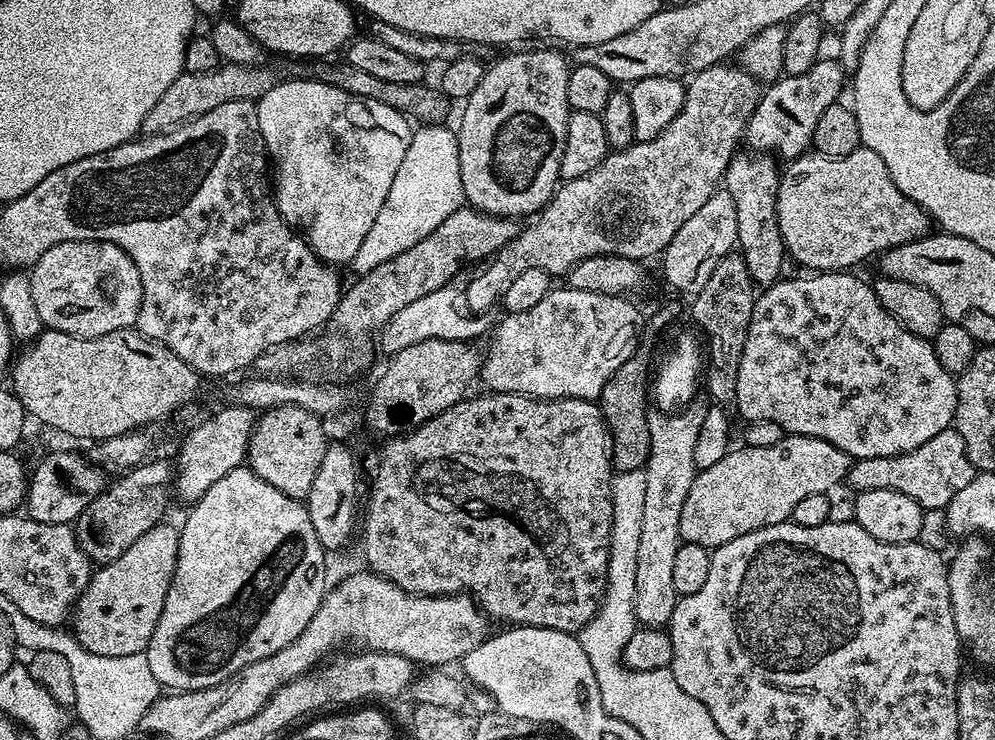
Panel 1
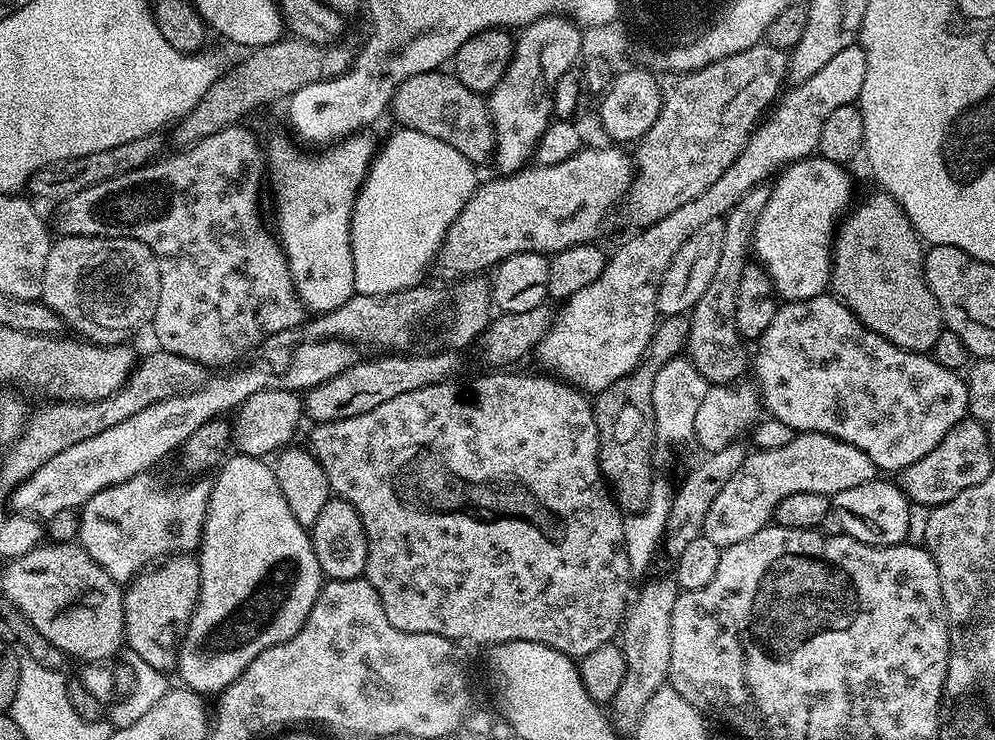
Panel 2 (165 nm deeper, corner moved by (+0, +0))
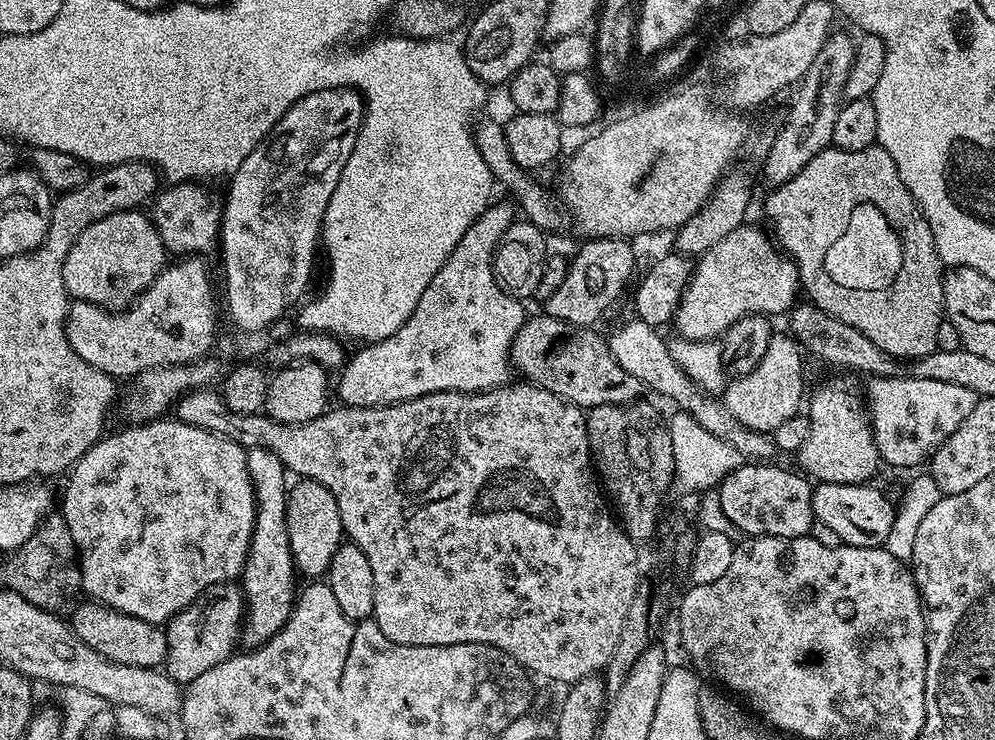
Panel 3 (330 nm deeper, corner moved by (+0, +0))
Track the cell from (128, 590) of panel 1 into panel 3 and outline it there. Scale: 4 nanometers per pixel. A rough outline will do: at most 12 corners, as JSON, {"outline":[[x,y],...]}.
{"outline":[[215,584],[168,621],[166,671],[186,686],[237,651],[246,601]]}

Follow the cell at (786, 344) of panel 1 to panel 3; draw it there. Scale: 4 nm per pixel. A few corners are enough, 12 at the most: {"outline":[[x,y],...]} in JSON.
{"outline":[[873,376],[866,411],[880,459],[912,468],[978,397],[950,382]]}

